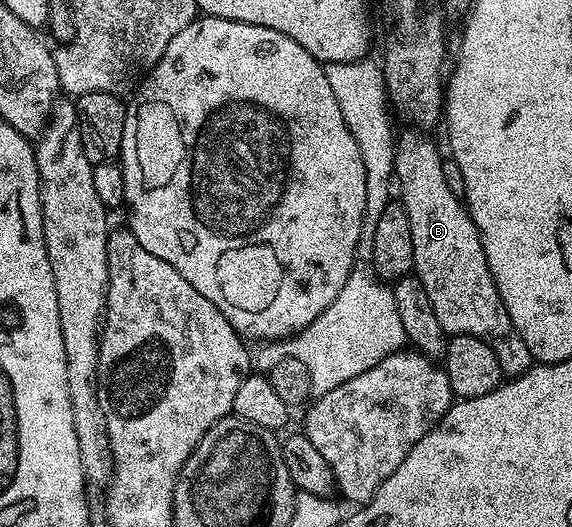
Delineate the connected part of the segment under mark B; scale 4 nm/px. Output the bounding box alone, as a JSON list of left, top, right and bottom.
[393,130,535,377]

